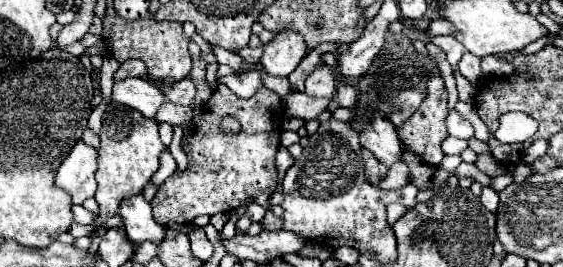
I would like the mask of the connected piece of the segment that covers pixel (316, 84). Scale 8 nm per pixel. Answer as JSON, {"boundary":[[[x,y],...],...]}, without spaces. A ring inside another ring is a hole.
{"boundary":[[[321,66],[305,80],[305,94],[313,98],[331,98],[335,94],[335,78],[333,68]]]}

